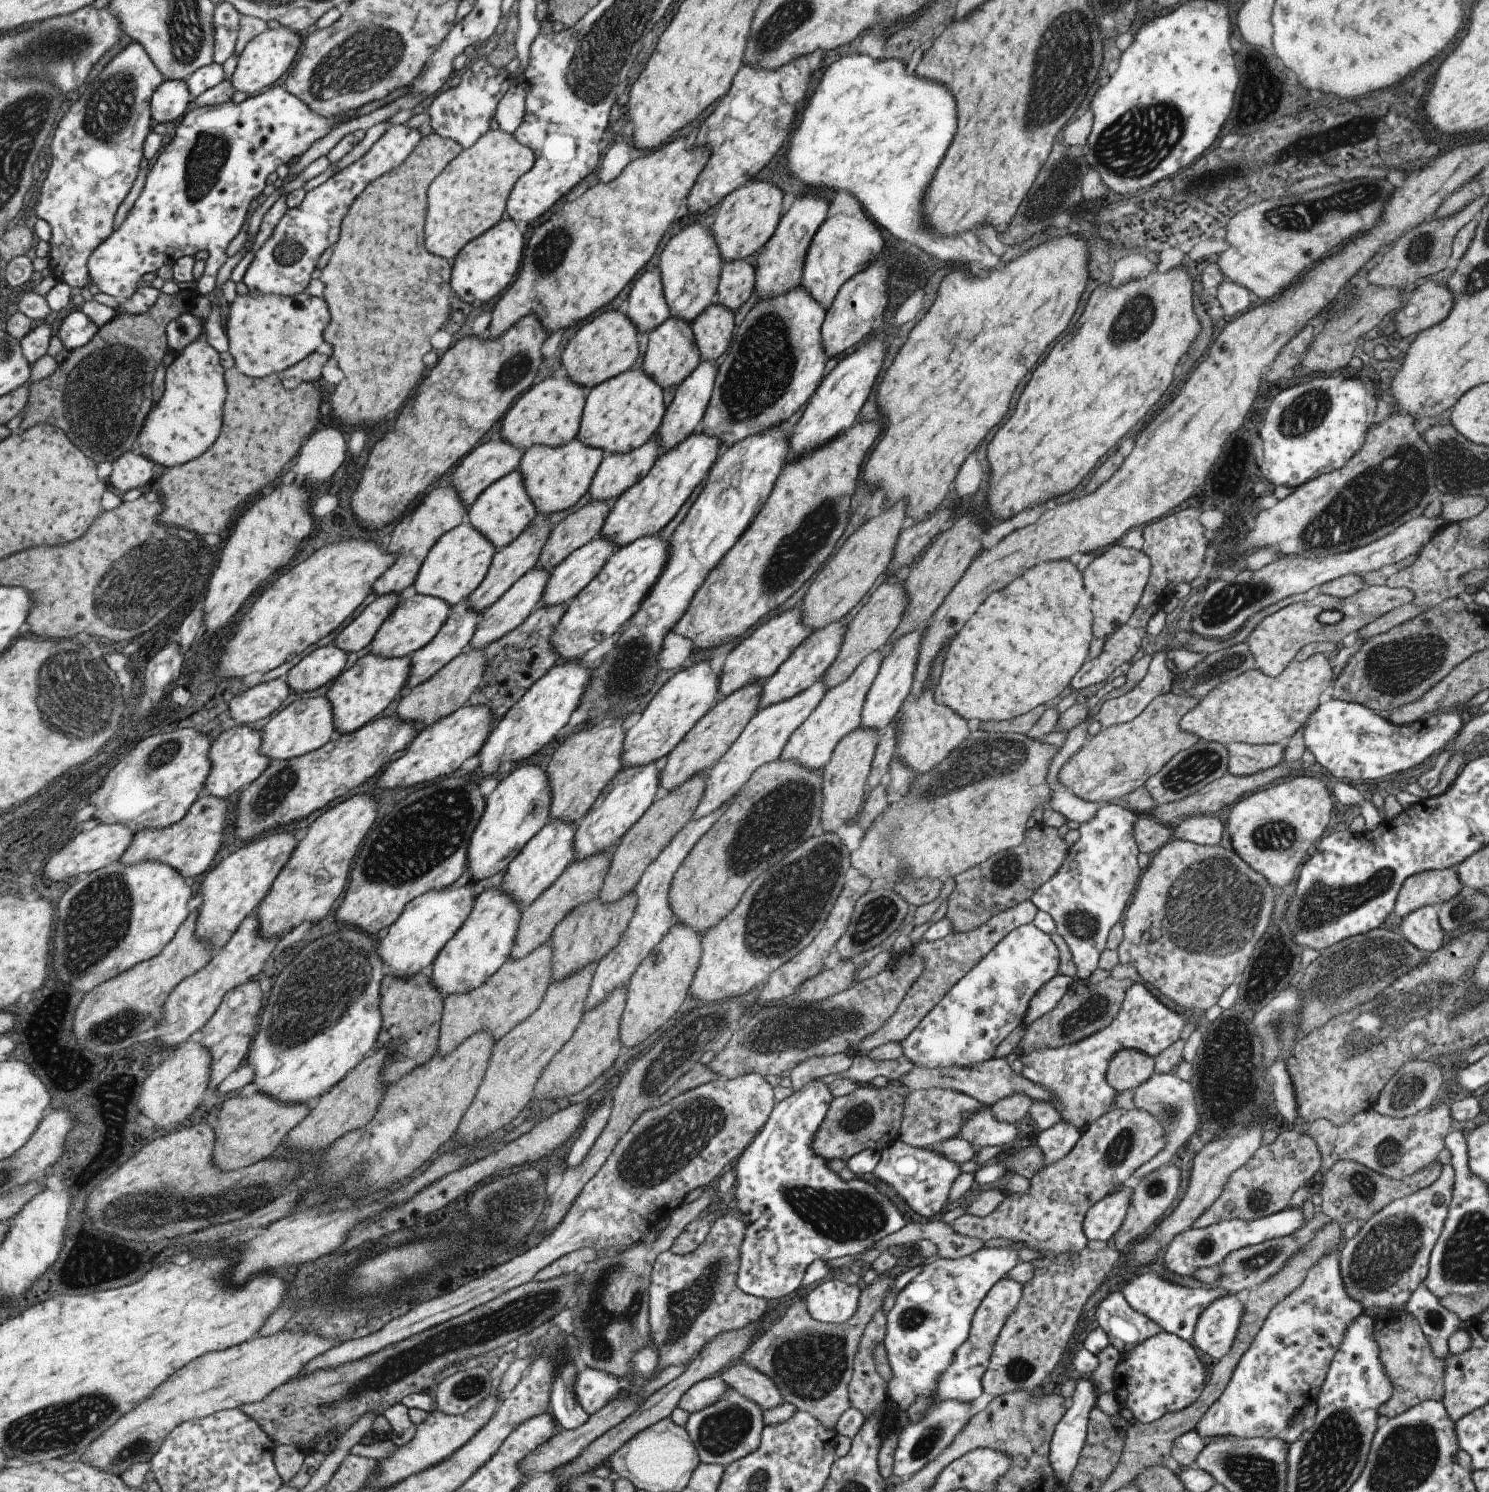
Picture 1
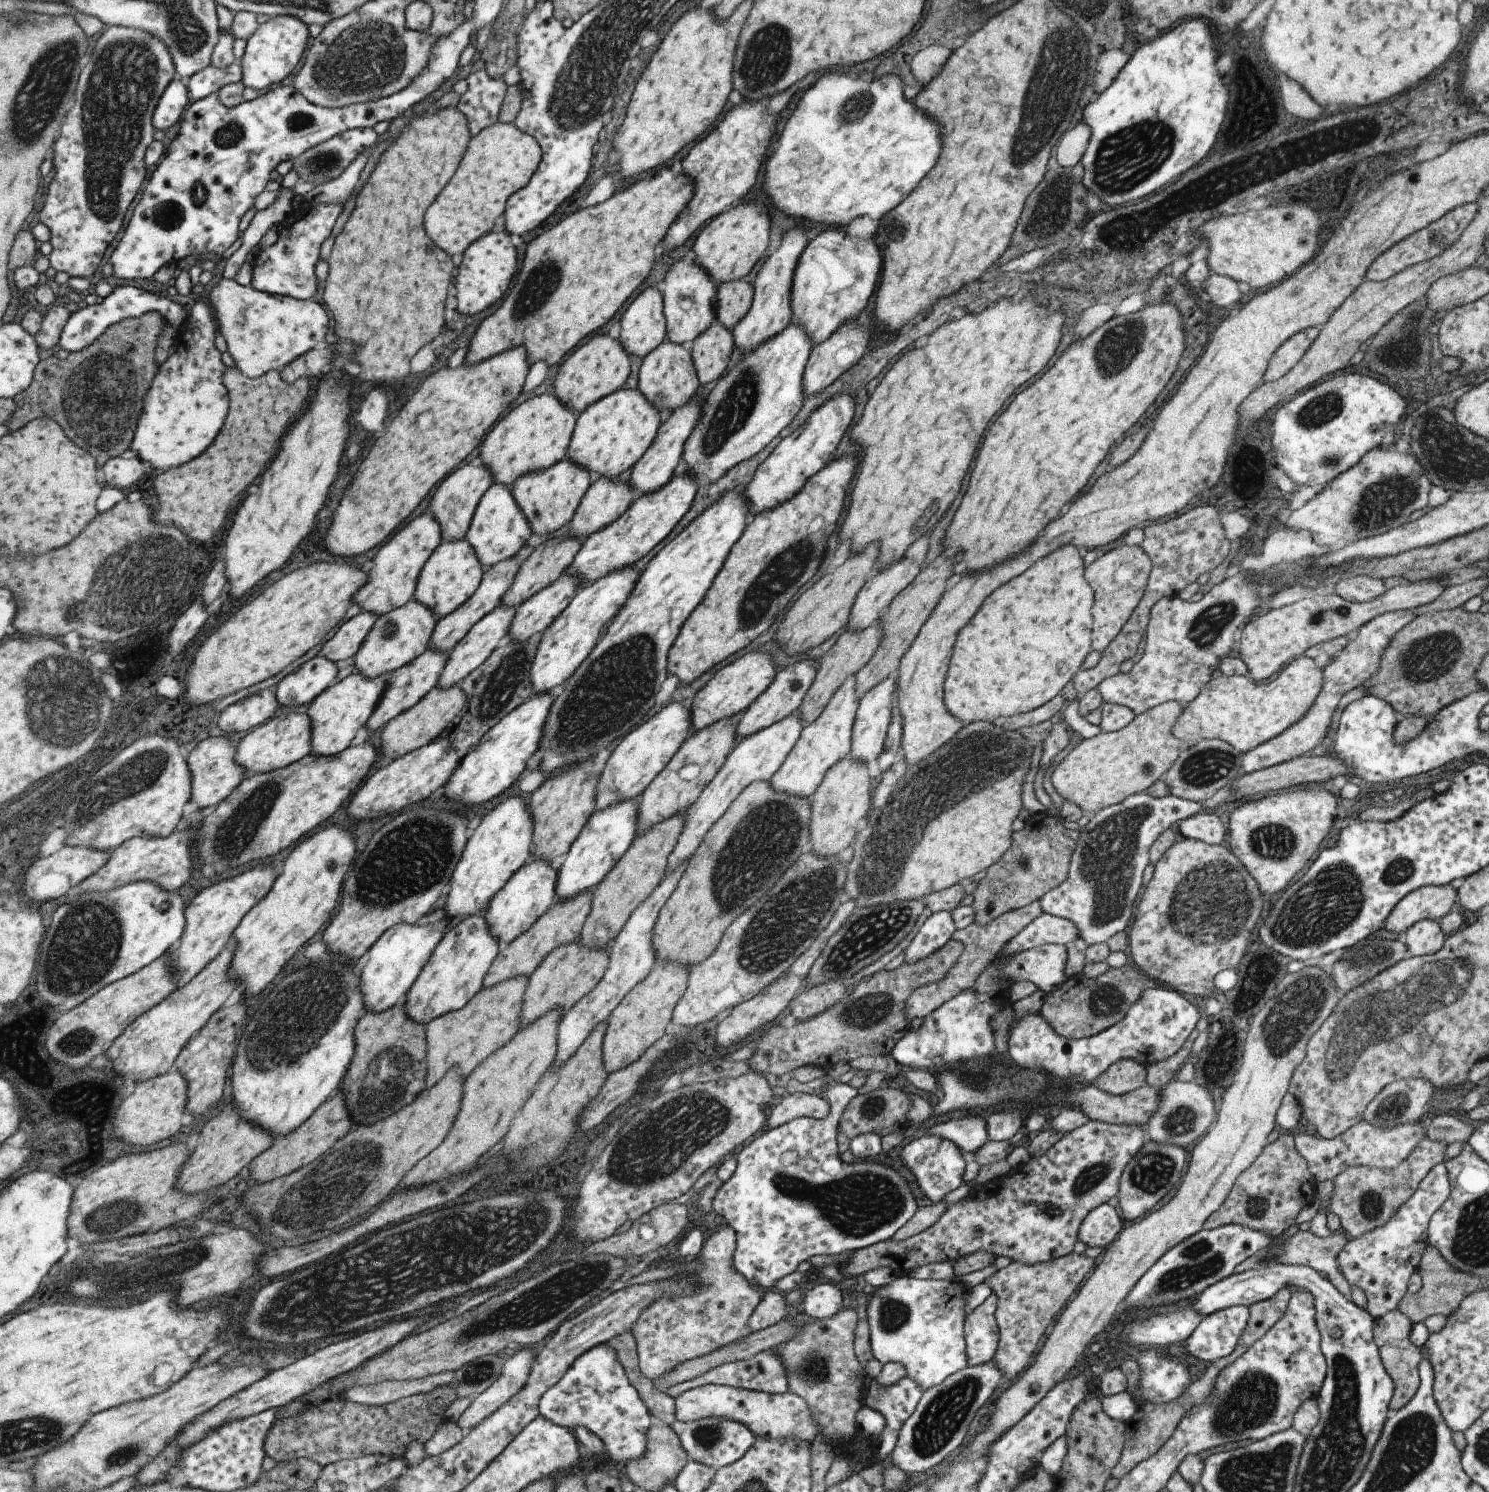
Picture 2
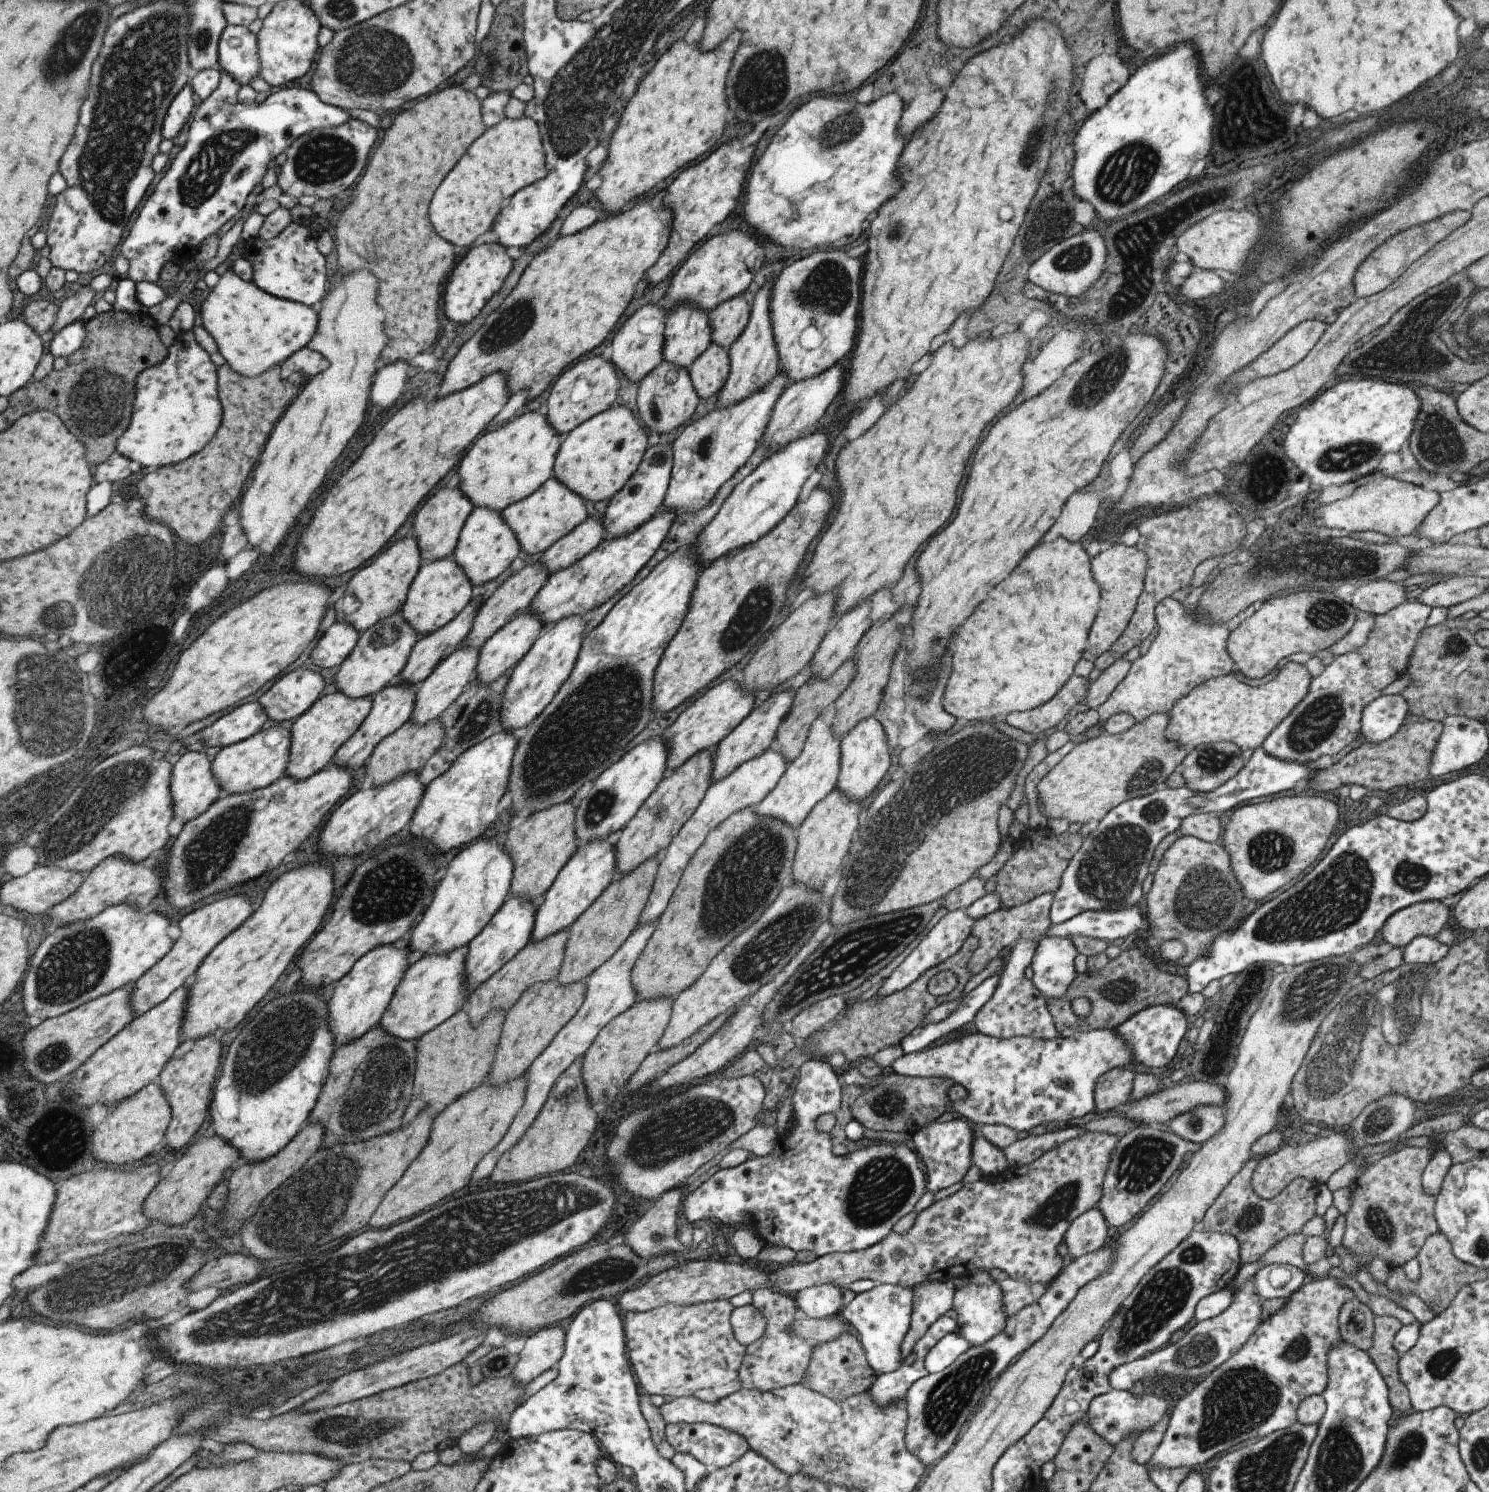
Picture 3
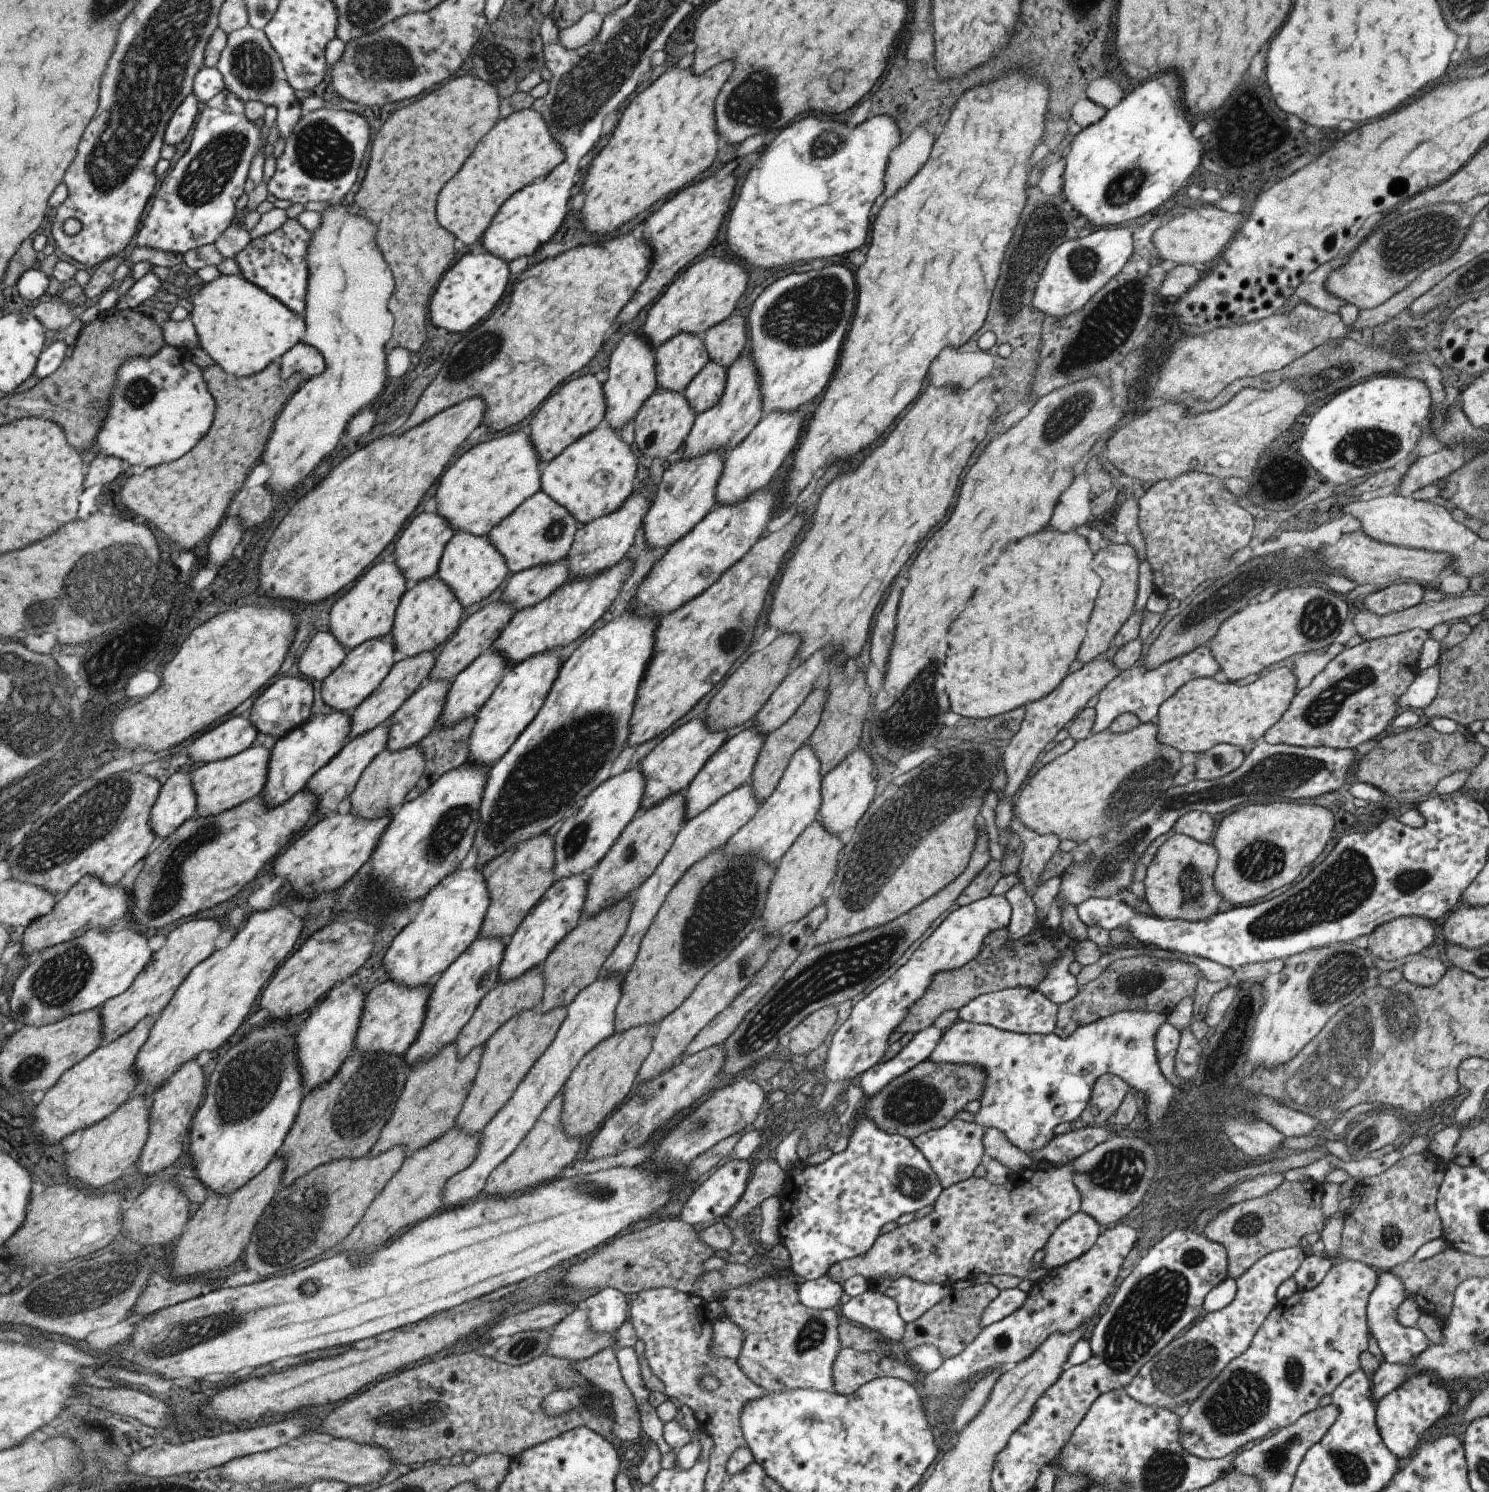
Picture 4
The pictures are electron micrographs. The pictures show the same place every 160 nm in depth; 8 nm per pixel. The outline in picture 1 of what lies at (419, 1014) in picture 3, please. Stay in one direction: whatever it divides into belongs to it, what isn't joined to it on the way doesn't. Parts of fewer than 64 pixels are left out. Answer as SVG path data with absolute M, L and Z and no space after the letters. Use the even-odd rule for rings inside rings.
M498 888L484 890L476 897L461 926L441 947L427 968L427 976L433 988L444 999L450 995L464 995L481 986L495 974L508 959L510 946L517 930L520 910L513 901Z

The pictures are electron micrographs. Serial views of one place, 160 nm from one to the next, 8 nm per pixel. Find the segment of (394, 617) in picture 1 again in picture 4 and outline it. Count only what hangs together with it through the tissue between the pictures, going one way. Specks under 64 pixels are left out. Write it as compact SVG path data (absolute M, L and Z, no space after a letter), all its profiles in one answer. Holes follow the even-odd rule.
M390 636L365 641L355 649L347 651L347 656L341 661L339 668L333 670L321 681L319 688L321 700L333 711L349 715L357 705L363 704L364 700L371 696L379 683L386 677L395 660L397 657Z

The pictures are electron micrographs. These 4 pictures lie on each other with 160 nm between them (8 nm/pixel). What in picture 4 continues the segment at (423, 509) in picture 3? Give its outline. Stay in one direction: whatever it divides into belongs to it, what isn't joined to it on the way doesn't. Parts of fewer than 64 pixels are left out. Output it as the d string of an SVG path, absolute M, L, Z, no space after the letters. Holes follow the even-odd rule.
M428 512L415 516L399 534L395 540L393 548L394 565L401 573L401 576L409 584L415 584L417 581L429 578L435 574L446 542L454 533L449 525L438 516L438 513Z

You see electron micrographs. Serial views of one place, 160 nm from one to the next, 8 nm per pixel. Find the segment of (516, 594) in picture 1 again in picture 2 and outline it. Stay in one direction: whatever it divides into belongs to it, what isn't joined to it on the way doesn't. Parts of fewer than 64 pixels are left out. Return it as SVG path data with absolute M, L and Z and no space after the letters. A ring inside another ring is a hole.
M499 604L490 613L487 613L475 622L467 631L467 634L451 649L451 652L448 652L445 664L438 674L435 687L438 689L450 689L452 685L460 684L472 670L483 664L489 654L493 652L493 649L505 641L505 636L507 636L506 630L510 625L513 615L514 609L503 607Z

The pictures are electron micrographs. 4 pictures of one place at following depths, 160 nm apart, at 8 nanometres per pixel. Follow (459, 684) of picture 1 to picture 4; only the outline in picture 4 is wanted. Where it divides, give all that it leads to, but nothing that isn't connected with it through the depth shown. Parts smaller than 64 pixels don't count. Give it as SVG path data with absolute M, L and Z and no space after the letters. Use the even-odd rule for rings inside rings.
M418 744L394 753L385 750L379 752L360 774L349 798L348 813L366 821L393 814L403 804L405 795L411 787L418 781L423 767L424 758Z

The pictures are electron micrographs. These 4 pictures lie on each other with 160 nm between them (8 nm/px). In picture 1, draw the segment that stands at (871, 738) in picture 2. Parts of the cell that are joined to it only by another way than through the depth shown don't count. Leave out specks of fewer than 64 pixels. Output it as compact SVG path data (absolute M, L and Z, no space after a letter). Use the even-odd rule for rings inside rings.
M917 629L902 636L896 641L893 649L884 656L875 678L871 681L867 694L864 696L860 712L860 726L863 729L871 729L880 733L884 726L892 722L896 712L900 710L902 702L910 691L922 630Z

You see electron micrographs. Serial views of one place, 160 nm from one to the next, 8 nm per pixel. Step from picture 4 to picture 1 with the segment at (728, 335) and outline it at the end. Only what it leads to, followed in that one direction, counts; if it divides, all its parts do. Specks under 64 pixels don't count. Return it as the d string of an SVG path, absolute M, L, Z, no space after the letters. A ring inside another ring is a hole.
M744 261L722 263L714 304L731 312L737 310L754 290L754 268Z

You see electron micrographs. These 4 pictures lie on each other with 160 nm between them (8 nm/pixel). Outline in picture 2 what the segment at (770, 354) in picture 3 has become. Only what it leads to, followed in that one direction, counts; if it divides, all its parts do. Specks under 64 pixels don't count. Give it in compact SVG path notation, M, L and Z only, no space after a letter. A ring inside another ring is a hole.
M791 230L783 235L777 250L765 260L761 269L756 274L752 283L752 301L747 314L730 330L735 346L735 354L751 353L759 345L767 343L770 338L777 336L785 327L790 324L789 297L791 277L801 254L805 248L805 232Z

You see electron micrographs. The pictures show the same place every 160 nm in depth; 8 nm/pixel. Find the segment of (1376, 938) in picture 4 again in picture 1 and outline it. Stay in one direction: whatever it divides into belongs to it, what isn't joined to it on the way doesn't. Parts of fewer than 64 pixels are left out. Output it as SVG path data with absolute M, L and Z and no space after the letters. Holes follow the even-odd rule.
M1449 867L1448 869L1425 871L1407 877L1398 890L1394 902L1393 914L1395 914L1397 918L1402 919L1418 908L1426 907L1427 905L1437 907L1441 903L1452 899L1463 887L1455 873L1453 868Z

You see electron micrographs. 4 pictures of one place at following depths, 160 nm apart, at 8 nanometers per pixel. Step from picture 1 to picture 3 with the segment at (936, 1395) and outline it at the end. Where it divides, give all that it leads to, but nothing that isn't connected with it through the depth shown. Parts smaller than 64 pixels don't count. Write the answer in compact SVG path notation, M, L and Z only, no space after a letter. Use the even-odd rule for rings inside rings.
M971 1281L955 1285L951 1299L952 1310L956 1314L957 1334L969 1345L980 1345L997 1334L1004 1325L1006 1314L1002 1305L1002 1294L999 1285L993 1281L989 1284L977 1284Z

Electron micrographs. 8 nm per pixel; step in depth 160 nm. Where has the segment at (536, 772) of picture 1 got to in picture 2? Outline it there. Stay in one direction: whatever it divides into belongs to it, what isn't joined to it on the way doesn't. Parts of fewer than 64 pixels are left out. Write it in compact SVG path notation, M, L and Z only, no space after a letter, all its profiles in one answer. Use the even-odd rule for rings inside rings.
M526 797L508 798L486 814L479 825L464 842L463 850L449 877L445 891L444 918L465 920L478 915L481 910L487 910L489 901L501 890L510 876L531 860L532 822Z

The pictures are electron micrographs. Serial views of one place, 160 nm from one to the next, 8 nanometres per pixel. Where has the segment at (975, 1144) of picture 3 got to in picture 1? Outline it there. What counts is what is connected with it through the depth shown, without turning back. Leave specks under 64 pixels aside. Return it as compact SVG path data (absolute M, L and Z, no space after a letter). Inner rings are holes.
M937 1088L919 1089L909 1092L904 1099L904 1109L898 1130L898 1140L916 1147L935 1147L945 1139L957 1137L962 1121L982 1106L966 1094Z

